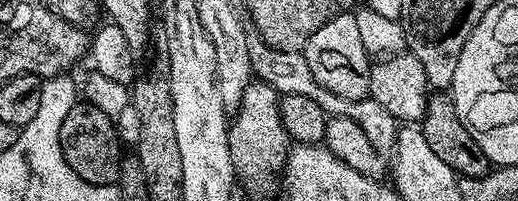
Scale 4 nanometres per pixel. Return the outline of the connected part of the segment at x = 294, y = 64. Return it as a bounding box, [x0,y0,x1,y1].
[244,23,400,157]

